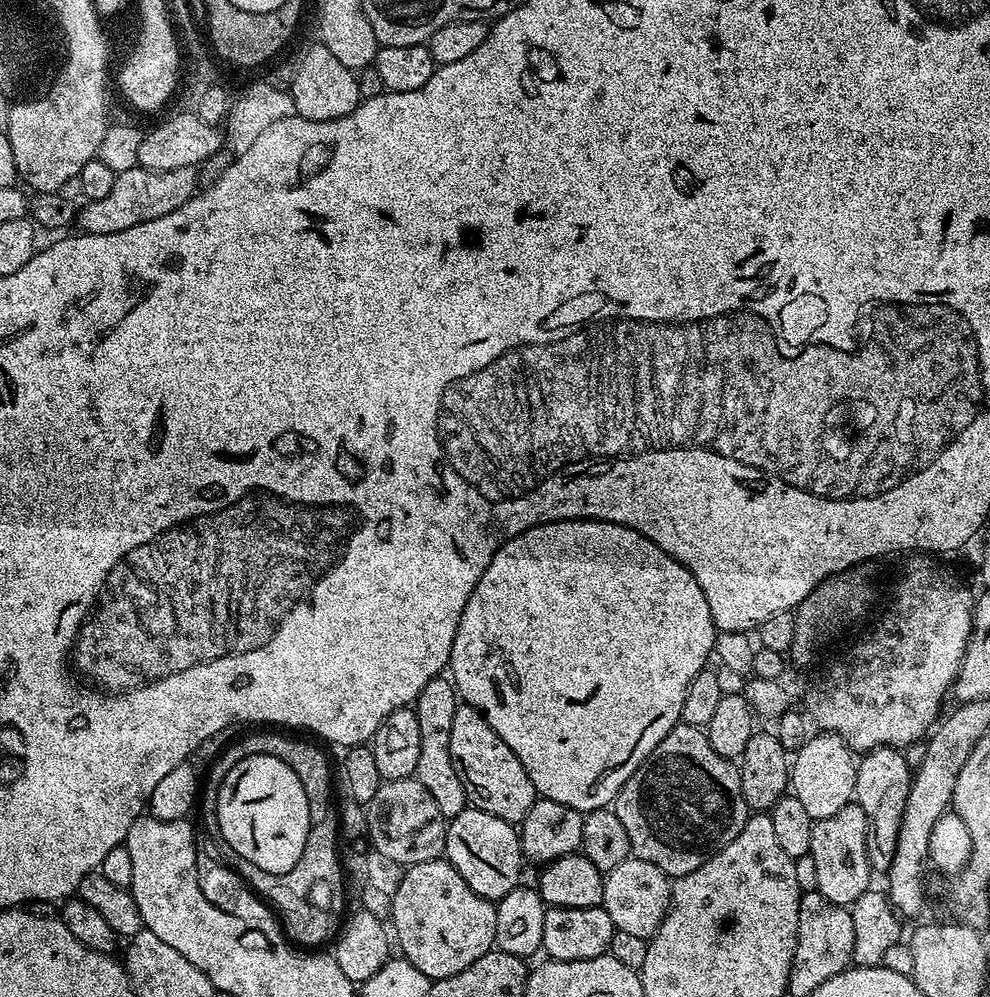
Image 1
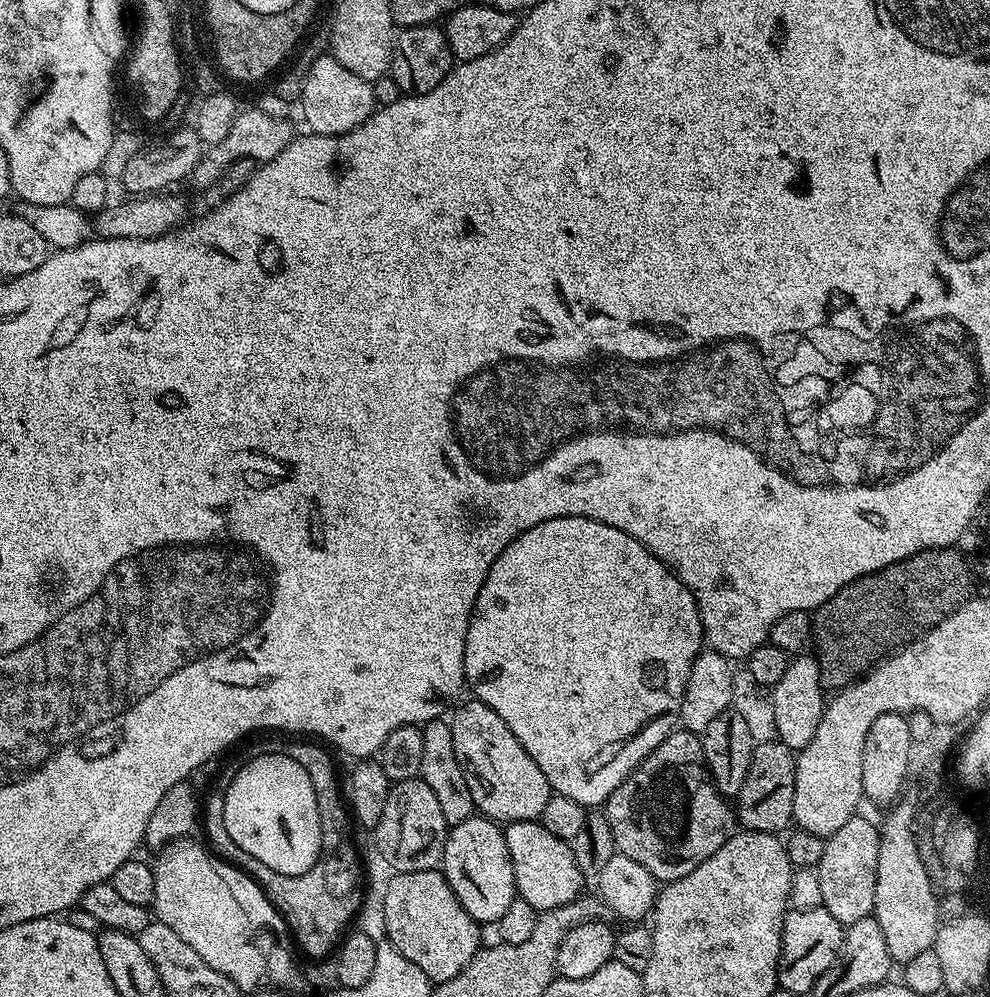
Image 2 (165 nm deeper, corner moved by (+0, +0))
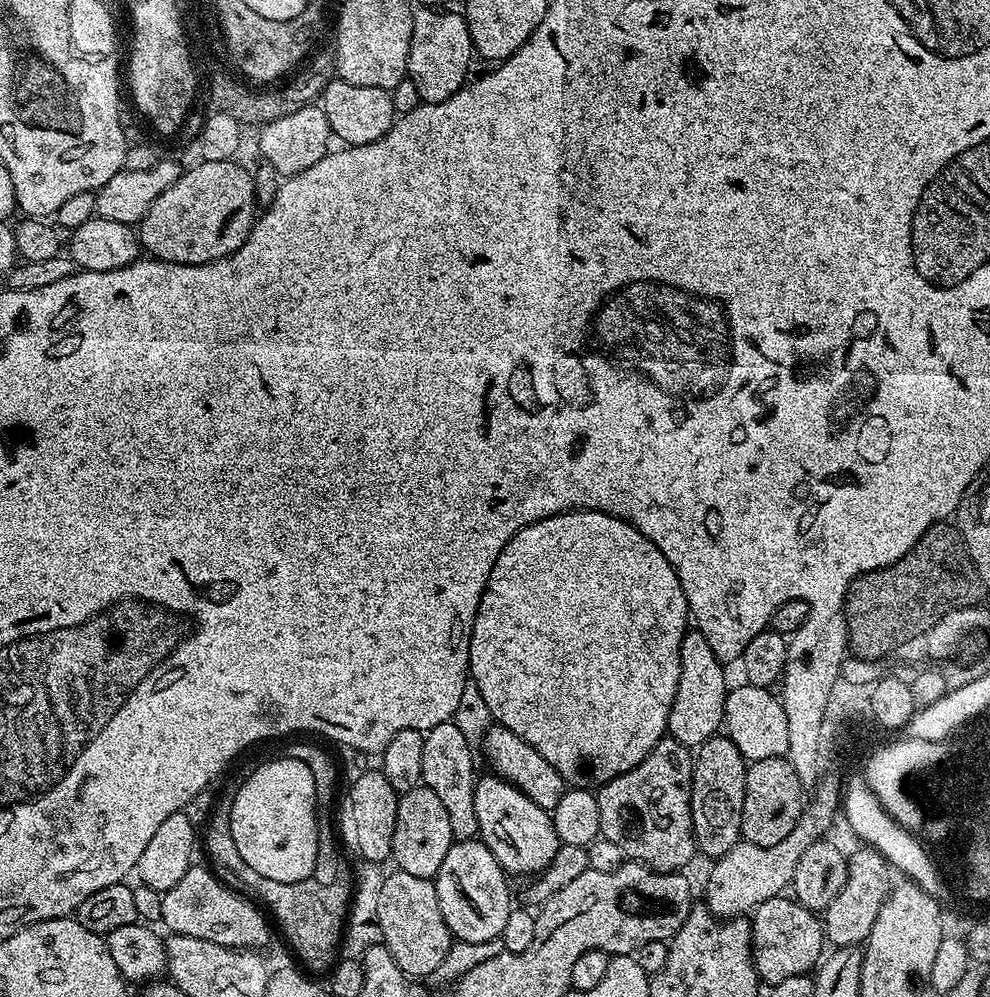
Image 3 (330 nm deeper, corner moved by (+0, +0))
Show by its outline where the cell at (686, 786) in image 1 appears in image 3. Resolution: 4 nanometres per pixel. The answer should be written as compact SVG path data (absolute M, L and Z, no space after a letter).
M671 738L659 740L654 747L648 751L648 757L638 766L634 766L630 770L626 770L626 774L622 774L618 778L614 778L610 782L599 785L596 797L598 798L598 818L600 819L601 837L610 842L614 842L614 846L618 846L618 850L622 850L625 857L629 861L644 864L647 868L652 868L655 872L680 872L692 860L692 855L697 855L696 836L692 832L692 769L694 767L693 753L684 744Z

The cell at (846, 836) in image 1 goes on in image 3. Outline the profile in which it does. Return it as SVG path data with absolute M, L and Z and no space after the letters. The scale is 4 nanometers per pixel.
M860 846L856 853L848 856L848 877L846 886L830 902L830 906L822 913L824 935L829 945L836 948L850 948L865 943L874 930L874 922L878 919L878 912L886 902L886 898L894 887L893 869L884 855L875 852L873 848Z

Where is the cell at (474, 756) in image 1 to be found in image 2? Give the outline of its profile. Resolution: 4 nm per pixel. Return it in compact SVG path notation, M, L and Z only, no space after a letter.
M475 698L466 700L451 713L450 734L454 734L454 754L458 754L458 766L462 766L466 786L470 786L476 812L497 822L539 820L554 794L546 774L490 706Z

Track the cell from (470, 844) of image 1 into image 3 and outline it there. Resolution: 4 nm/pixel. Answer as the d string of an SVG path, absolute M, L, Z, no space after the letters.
M479 838L457 840L450 850L446 850L446 858L442 858L434 883L438 906L442 906L442 918L446 918L446 926L456 940L490 942L502 934L502 926L506 926L506 918L514 907L507 879L504 867Z

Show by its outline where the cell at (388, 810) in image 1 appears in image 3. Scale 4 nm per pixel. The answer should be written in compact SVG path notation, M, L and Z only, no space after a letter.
M423 786L412 788L409 792L399 793L398 818L394 822L394 842L391 859L396 860L395 867L417 878L432 880L446 858L446 850L454 843L450 826L450 817L446 815L446 806L438 799L434 790Z

